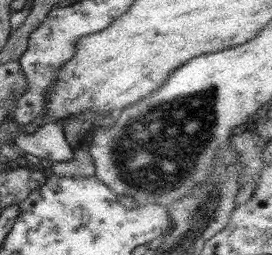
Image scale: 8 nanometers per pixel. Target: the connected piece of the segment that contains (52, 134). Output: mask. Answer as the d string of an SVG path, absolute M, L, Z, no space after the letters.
M44 121L32 134L16 136L16 145L25 155L32 154L53 162L65 162L74 157L74 148L65 138L62 124L56 121Z

